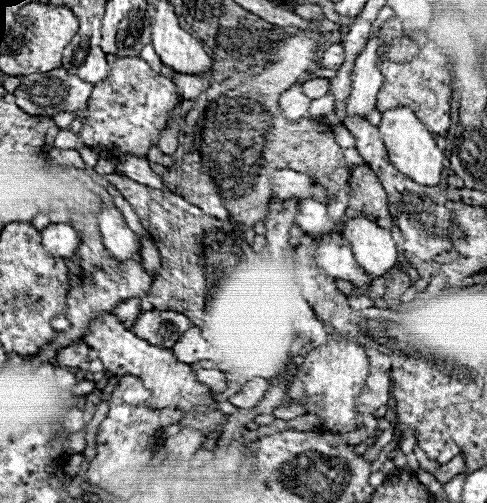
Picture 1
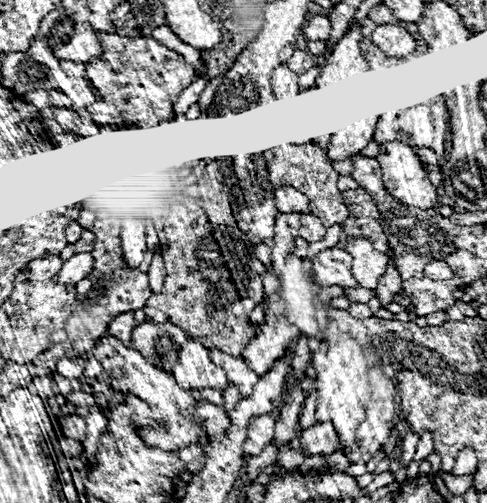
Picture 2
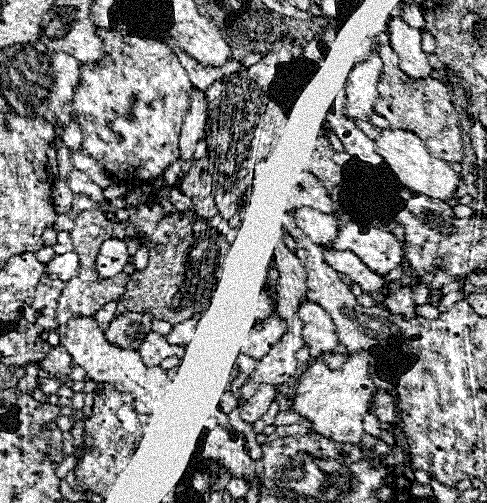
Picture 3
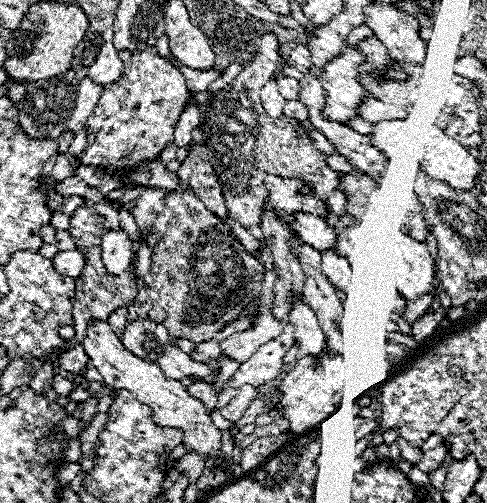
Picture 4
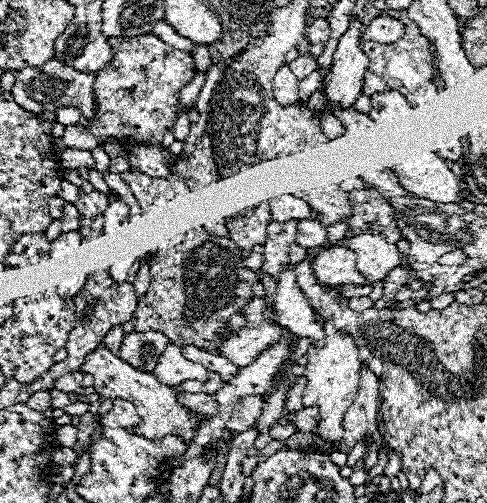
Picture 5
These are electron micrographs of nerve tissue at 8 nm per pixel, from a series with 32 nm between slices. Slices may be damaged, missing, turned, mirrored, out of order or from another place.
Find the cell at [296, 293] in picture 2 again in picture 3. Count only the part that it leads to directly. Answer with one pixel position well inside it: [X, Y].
[321, 335]

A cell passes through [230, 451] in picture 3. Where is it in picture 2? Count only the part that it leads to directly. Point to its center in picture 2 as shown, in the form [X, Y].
[125, 369]

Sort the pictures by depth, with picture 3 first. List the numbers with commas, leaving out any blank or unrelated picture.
3, 4, 1, 5, 2

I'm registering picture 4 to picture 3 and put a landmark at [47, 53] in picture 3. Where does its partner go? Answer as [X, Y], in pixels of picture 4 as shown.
[76, 82]

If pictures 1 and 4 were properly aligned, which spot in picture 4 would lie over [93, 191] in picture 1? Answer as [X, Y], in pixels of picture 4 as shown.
[97, 214]

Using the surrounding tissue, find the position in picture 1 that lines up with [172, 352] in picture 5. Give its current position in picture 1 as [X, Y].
[194, 333]

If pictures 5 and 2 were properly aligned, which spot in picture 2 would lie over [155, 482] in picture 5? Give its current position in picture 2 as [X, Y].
[171, 496]

